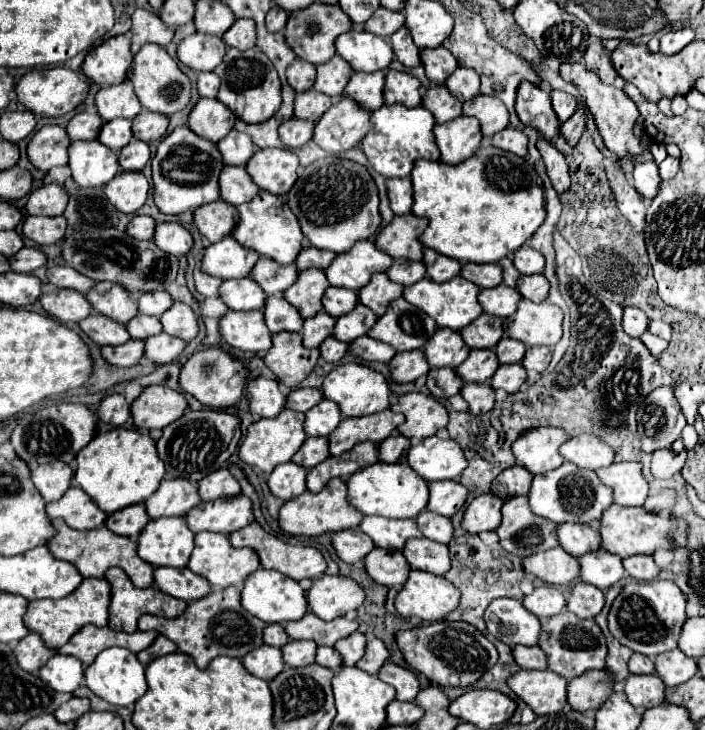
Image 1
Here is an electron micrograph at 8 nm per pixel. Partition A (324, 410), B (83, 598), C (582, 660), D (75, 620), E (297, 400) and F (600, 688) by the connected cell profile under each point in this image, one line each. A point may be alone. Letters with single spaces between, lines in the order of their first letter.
A
B D
C
E
F

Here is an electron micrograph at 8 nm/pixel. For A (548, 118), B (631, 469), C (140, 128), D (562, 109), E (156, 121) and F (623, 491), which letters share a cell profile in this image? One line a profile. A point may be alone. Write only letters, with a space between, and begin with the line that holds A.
A
B F
C E
D

